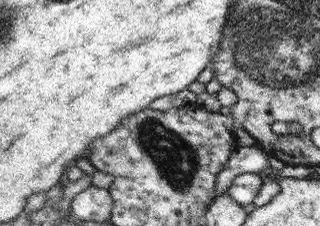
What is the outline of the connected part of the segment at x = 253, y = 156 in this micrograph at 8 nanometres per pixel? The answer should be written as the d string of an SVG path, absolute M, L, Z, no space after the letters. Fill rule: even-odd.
M241 146L234 150L231 155L230 162L226 164L224 170L220 172L218 195L214 202L226 194L232 182L237 176L246 173L254 173L259 175L266 175L271 172L270 163L268 163L269 155L261 147Z

